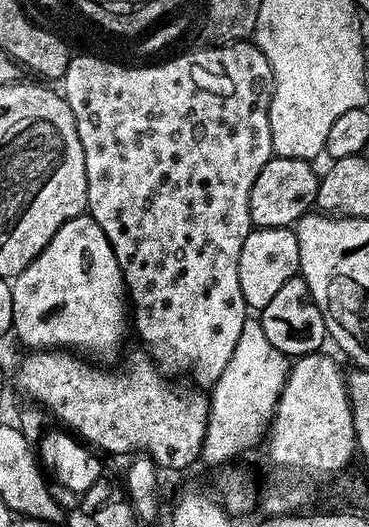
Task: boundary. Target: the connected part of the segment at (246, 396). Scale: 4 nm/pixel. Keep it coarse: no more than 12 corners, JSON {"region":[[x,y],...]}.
{"region":[[259,317],[210,387],[200,458],[223,467],[261,445],[289,355]]}

